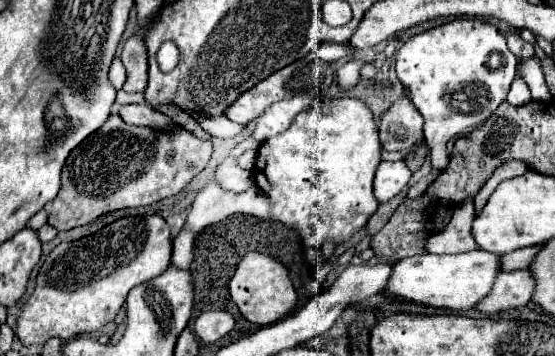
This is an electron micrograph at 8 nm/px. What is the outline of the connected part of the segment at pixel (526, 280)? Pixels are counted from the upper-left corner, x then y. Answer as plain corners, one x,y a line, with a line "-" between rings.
526,269
508,271
508,273
502,271
498,273
490,293
482,297
474,305
474,309
484,315
496,315
512,307
522,307
528,305
532,291
534,291
534,279

